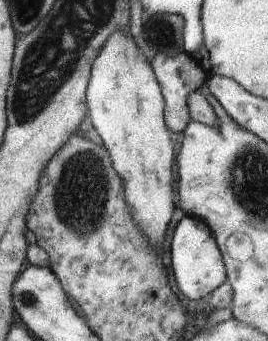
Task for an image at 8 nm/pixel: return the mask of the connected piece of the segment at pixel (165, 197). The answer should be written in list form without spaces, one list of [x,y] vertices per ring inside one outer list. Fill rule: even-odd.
[[[115,30],[107,38],[91,69],[91,79],[87,87],[87,105],[91,109],[91,123],[103,139],[105,149],[109,151],[115,171],[123,179],[125,201],[131,205],[131,213],[143,233],[153,241],[151,249],[157,254],[161,247],[165,229],[173,215],[173,161],[175,161],[174,141],[164,120],[165,102],[161,86],[155,77],[150,62],[140,49],[140,43],[134,40],[130,31]]]

